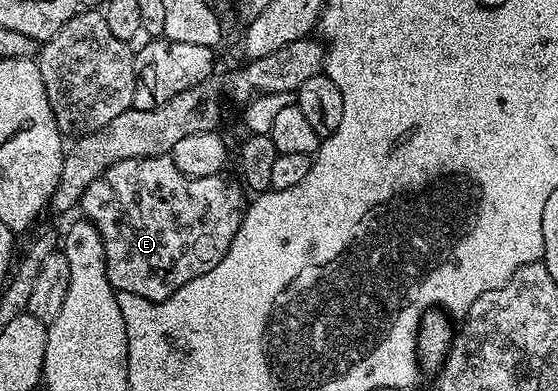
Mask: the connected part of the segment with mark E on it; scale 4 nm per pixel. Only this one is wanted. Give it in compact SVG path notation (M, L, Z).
M166 155L116 161L102 177L85 188L79 209L85 212L82 213L84 220L99 231L107 279L117 293L162 301L175 295L179 287L191 283L191 279L199 279L199 275L211 271L211 267L227 255L227 247L231 247L231 239L235 239L241 226L247 197L240 184L232 185L223 178L221 175L196 179L184 177L175 167L172 156Z

